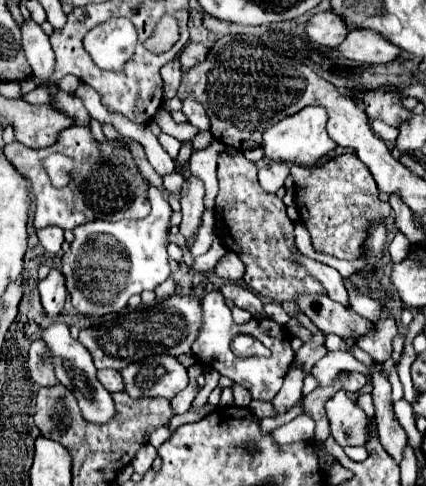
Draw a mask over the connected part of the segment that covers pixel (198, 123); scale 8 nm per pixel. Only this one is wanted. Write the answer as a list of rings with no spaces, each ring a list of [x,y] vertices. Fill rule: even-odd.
[[[184,99],[184,101],[182,101],[182,111],[184,111],[184,115],[188,117],[188,121],[190,121],[194,127],[198,127],[200,131],[204,131],[204,129],[210,127],[210,119],[208,119],[204,107],[202,107],[196,99]]]

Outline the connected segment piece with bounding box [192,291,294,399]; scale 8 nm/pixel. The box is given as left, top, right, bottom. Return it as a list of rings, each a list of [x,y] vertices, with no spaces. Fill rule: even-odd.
[[[212,291],[212,293],[204,295],[202,311],[204,311],[204,327],[200,329],[198,339],[192,343],[194,357],[200,363],[204,363],[206,367],[218,369],[222,375],[230,377],[238,385],[244,385],[250,391],[252,399],[274,399],[276,393],[280,391],[284,375],[288,373],[288,367],[290,367],[290,363],[294,359],[294,351],[290,347],[290,335],[286,333],[286,329],[282,325],[278,325],[276,321],[270,321],[270,319],[264,321],[266,317],[252,319],[252,321],[248,321],[244,325],[236,325],[232,321],[230,309],[228,309],[228,305],[226,305],[220,291]],[[240,333],[252,335],[258,341],[262,341],[262,345],[268,347],[272,351],[272,355],[270,357],[250,357],[250,359],[236,357],[232,353],[232,349],[230,349],[230,339],[234,339]]]

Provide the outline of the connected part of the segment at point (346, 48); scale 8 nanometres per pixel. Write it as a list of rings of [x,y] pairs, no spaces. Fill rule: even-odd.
[[[354,29],[338,47],[340,53],[360,63],[390,63],[400,57],[402,49],[390,45],[388,39],[370,29]]]

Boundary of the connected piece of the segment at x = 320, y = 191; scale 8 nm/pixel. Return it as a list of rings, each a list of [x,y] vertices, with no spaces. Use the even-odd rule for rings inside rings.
[[[354,153],[334,157],[332,161],[316,169],[298,169],[292,165],[292,177],[296,181],[296,207],[300,211],[302,223],[312,235],[314,249],[334,255],[338,259],[358,259],[358,255],[362,255],[362,239],[366,239],[366,223],[370,223],[370,219],[386,219],[392,211],[390,205],[378,199],[378,187],[368,167]]]

